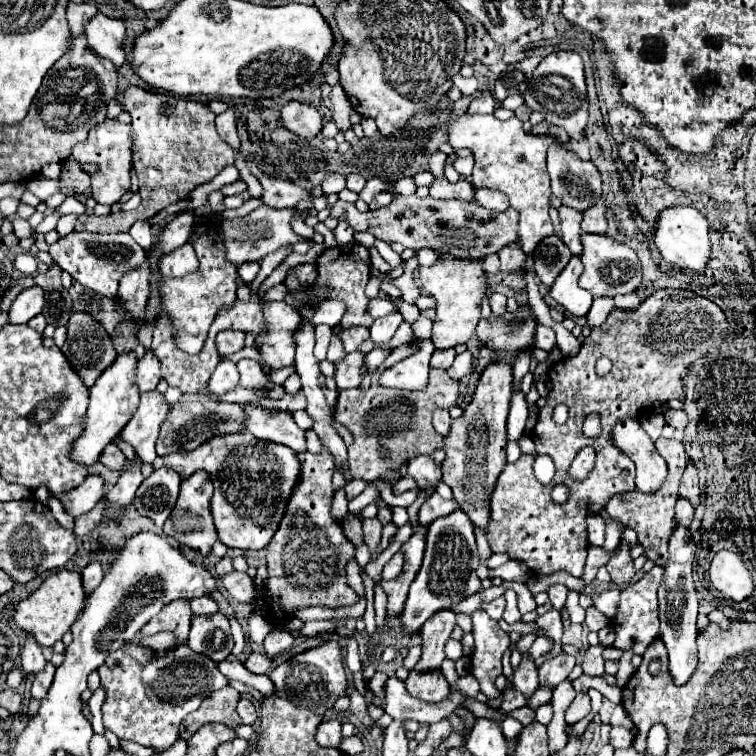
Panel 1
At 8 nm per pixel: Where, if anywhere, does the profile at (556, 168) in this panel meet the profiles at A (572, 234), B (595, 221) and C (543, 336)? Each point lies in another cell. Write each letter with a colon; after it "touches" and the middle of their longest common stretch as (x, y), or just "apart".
A: touches (572, 208)
B: touches (592, 205)
C: apart

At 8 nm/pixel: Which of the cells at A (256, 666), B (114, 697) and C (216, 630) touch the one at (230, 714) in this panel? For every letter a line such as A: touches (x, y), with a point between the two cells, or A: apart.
A: apart
B: touches (198, 707)
C: apart

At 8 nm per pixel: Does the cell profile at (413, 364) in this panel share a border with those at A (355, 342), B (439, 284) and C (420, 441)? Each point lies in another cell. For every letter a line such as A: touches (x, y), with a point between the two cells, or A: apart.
A: apart
B: touches (432, 344)
C: touches (397, 362)

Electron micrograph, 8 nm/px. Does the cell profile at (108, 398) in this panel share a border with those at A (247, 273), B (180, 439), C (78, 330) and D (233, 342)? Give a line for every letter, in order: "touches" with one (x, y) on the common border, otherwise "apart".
A: apart
B: apart
C: touches (102, 370)
D: apart

